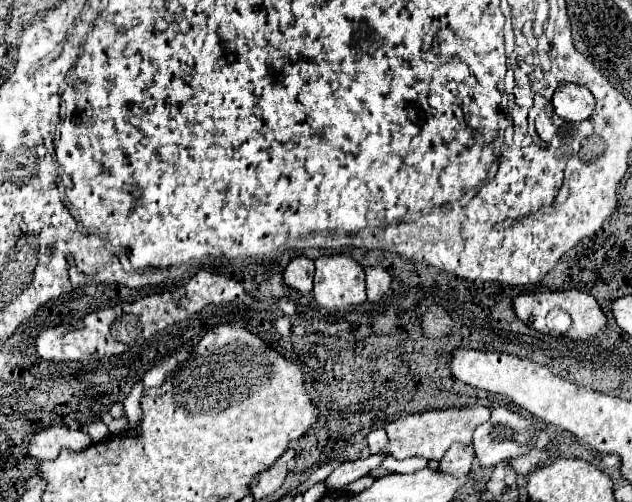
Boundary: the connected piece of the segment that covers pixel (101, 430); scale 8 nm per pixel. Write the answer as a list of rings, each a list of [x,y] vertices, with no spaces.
[[[99,420],[89,422],[89,424],[87,424],[87,432],[89,432],[89,436],[93,438],[93,442],[101,442],[101,440],[105,440],[105,438],[109,436],[107,426],[105,426],[103,422],[99,422]]]

